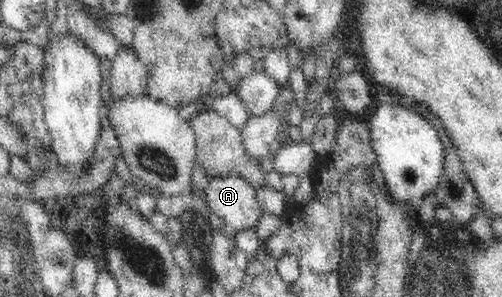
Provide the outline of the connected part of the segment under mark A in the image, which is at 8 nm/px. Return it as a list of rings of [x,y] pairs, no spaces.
[[[229,173],[225,176],[213,176],[204,192],[204,199],[211,213],[222,219],[226,227],[233,232],[256,227],[263,214],[256,198],[257,189],[242,177]]]

